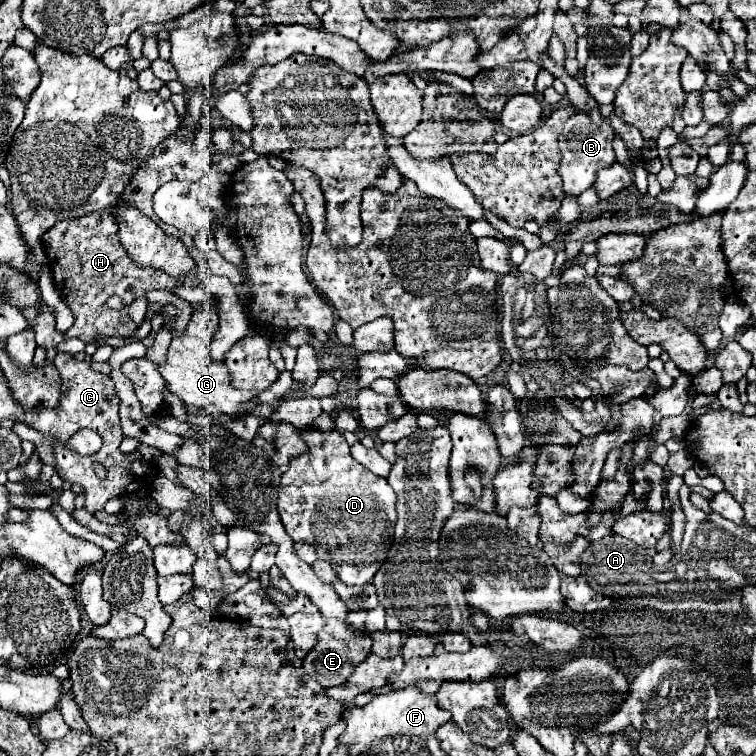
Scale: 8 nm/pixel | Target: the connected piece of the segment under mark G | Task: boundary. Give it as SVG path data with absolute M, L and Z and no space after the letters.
M196 310L188 322L188 328L184 334L174 334L172 344L168 348L168 360L164 366L158 366L160 374L164 376L168 390L178 394L178 398L184 404L196 406L196 408L210 408L214 406L220 414L230 416L232 420L240 420L246 414L250 414L256 404L252 404L250 410L246 410L242 404L256 400L258 392L246 392L232 386L228 368L224 362L214 362L210 356L210 342L214 334L218 332L218 314L216 310Z

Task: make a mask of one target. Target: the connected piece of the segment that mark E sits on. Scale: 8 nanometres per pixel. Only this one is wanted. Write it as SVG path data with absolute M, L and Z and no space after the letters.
M332 620L318 634L318 644L314 646L312 652L306 654L302 668L308 676L312 676L324 688L340 686L348 680L348 676L354 672L354 668L360 662L364 662L364 658L370 654L370 644L372 644L372 640L368 636L354 636L354 632L350 632L350 628L346 628L346 624Z

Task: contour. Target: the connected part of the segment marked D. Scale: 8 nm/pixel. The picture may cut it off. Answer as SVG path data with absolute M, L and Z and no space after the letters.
M306 428L302 432L302 440L308 444L310 452L292 458L280 482L278 512L282 524L294 542L302 540L312 544L318 552L318 558L326 560L344 584L348 586L368 584L382 566L394 540L396 494L392 492L390 484L384 478L372 474L350 456L348 442L336 430L320 432L316 428Z

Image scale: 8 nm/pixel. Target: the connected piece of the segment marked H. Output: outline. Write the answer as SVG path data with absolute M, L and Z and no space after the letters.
M112 210L92 212L74 220L60 220L54 228L42 234L46 244L48 264L54 274L54 282L74 312L74 326L66 332L66 338L80 338L82 342L94 342L108 336L130 336L130 324L136 324L124 310L136 298L146 298L150 290L172 290L178 286L166 272L138 268L122 248L118 236L118 224Z

